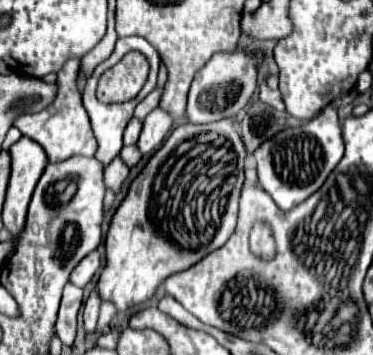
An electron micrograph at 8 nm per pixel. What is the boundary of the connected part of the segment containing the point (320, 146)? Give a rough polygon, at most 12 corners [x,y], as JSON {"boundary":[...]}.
{"boundary":[[336,108],[256,150],[280,210],[310,198],[344,156]]}

